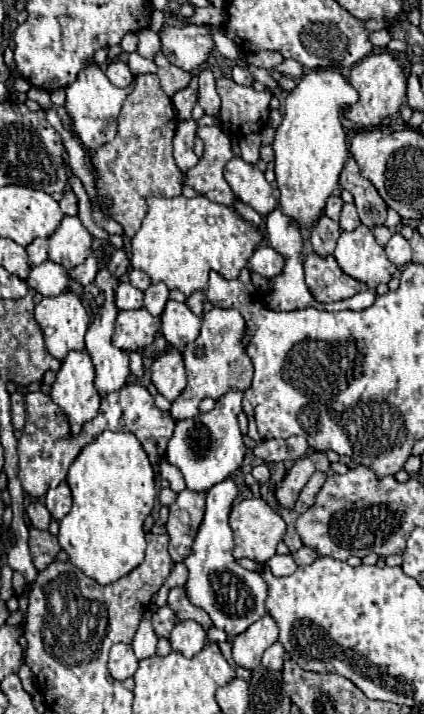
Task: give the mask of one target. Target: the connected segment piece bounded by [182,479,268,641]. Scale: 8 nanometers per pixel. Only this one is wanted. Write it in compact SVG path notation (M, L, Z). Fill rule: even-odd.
M226 479L208 491L204 521L198 527L198 533L190 547L192 553L182 561L188 569L188 579L184 583L186 597L190 599L192 605L204 609L210 615L212 625L222 629L228 635L228 641L244 633L252 623L256 623L268 613L264 607L268 595L266 581L262 579L260 573L246 571L244 567L240 567L232 557L234 535L228 525L228 515L236 495L238 489L232 479Z

